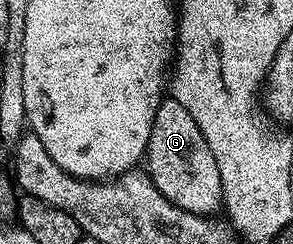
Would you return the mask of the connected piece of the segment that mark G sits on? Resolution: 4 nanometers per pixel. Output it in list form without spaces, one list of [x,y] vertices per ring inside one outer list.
[[[170,96],[164,97],[150,129],[145,155],[145,170],[154,186],[174,206],[203,217],[216,215],[223,205],[220,169],[204,134],[193,116]]]

